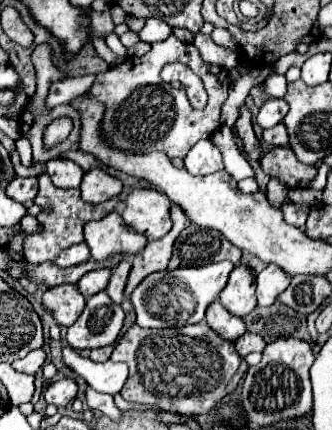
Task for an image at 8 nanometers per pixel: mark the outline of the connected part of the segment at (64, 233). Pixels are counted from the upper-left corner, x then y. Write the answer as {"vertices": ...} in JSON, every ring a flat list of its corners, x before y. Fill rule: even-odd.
{"vertices":[[47,173,39,175,39,205,51,205,53,211,51,213,41,213,37,217,37,221,43,225,43,231,37,235,27,235,23,241,23,257,27,263,45,263,55,259,55,255,59,255,59,251,63,251,63,247,75,245,83,241,83,225,91,219,101,219,105,217,109,211,115,209,115,199,91,205,85,203,79,195,79,189,59,189,51,183]]}

